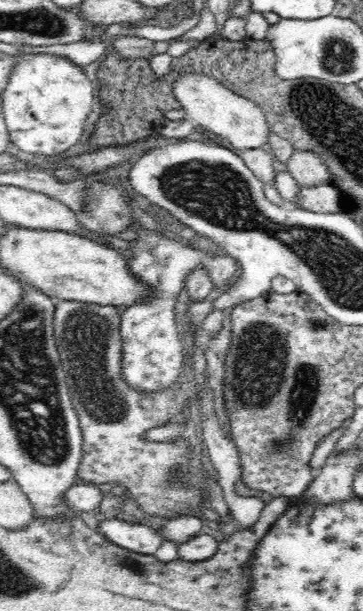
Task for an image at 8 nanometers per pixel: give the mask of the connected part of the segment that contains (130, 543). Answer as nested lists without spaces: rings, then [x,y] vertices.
[[[118,518],[100,520],[96,530],[116,546],[135,553],[152,555],[163,543],[158,531],[147,525]]]

